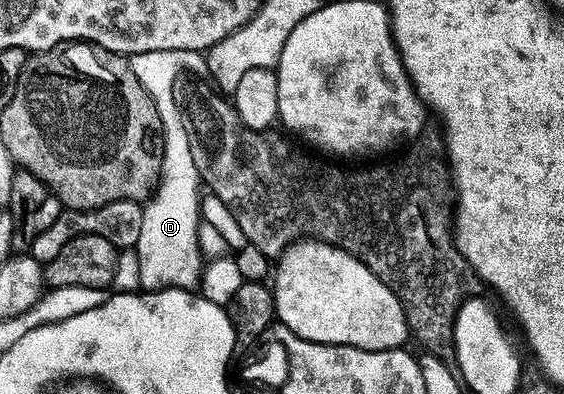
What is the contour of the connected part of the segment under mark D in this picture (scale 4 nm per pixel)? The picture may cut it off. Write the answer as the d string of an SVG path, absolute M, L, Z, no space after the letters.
M155 50L154 52L138 52L128 58L130 68L134 76L146 88L146 92L156 101L160 116L160 129L164 136L164 157L160 167L160 184L152 197L147 199L142 216L142 233L138 236L135 249L138 256L140 271L140 285L145 291L150 290L190 290L195 291L200 284L200 277L204 275L206 259L200 253L200 241L196 235L200 231L202 215L200 215L200 190L202 191L202 179L198 168L194 164L194 156L190 156L190 140L184 127L184 121L180 110L174 101L172 85L182 73L180 66L181 51Z

